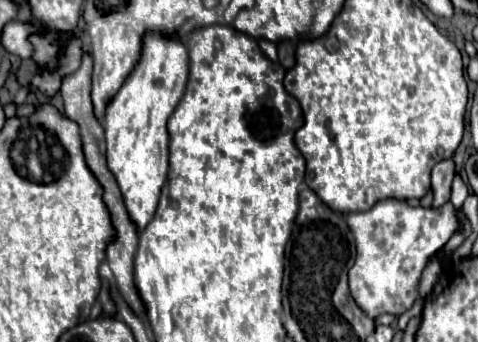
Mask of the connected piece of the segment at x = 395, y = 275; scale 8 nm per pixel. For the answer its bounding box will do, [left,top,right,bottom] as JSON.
[346,199,462,317]

